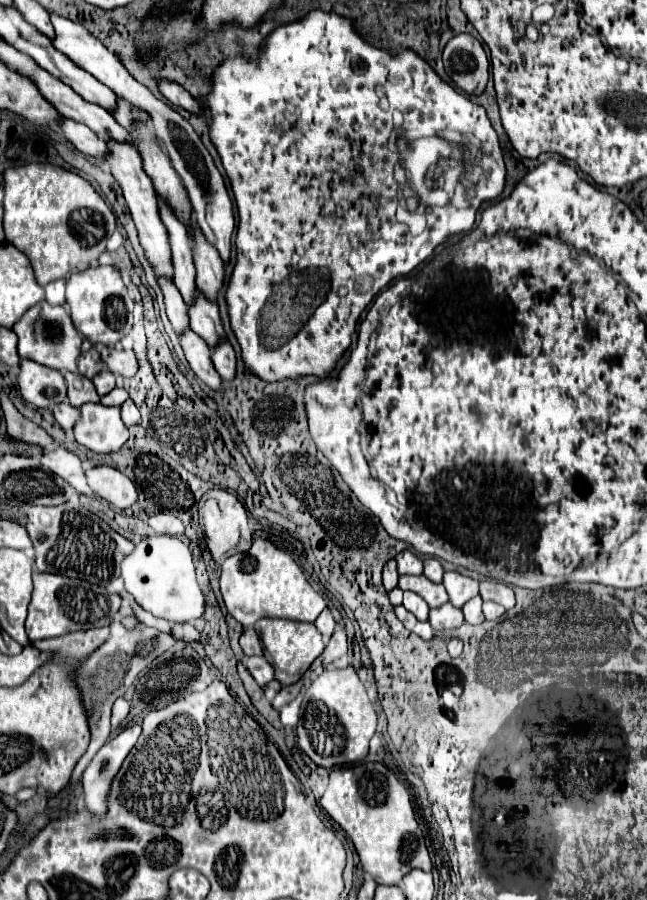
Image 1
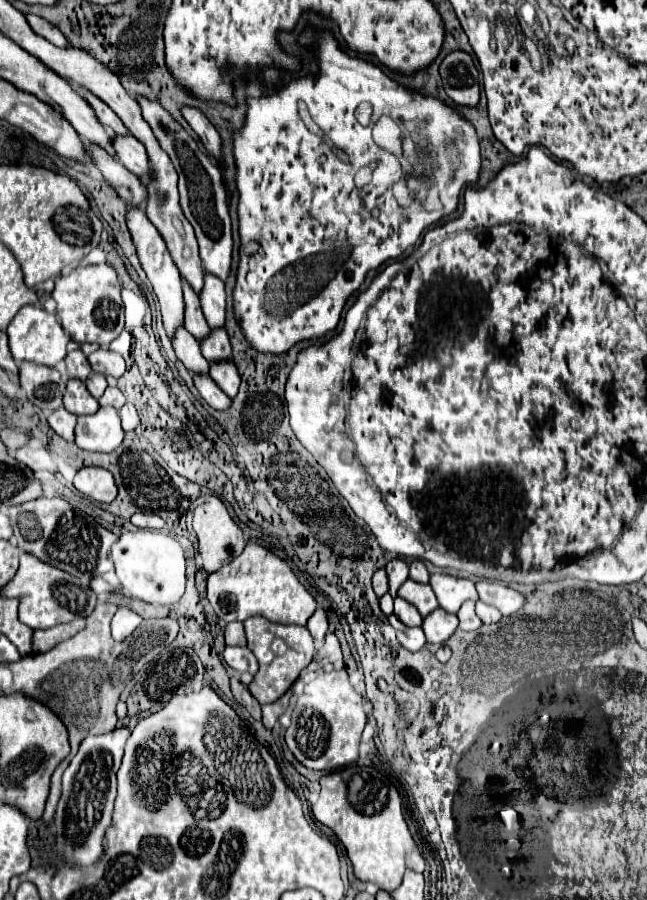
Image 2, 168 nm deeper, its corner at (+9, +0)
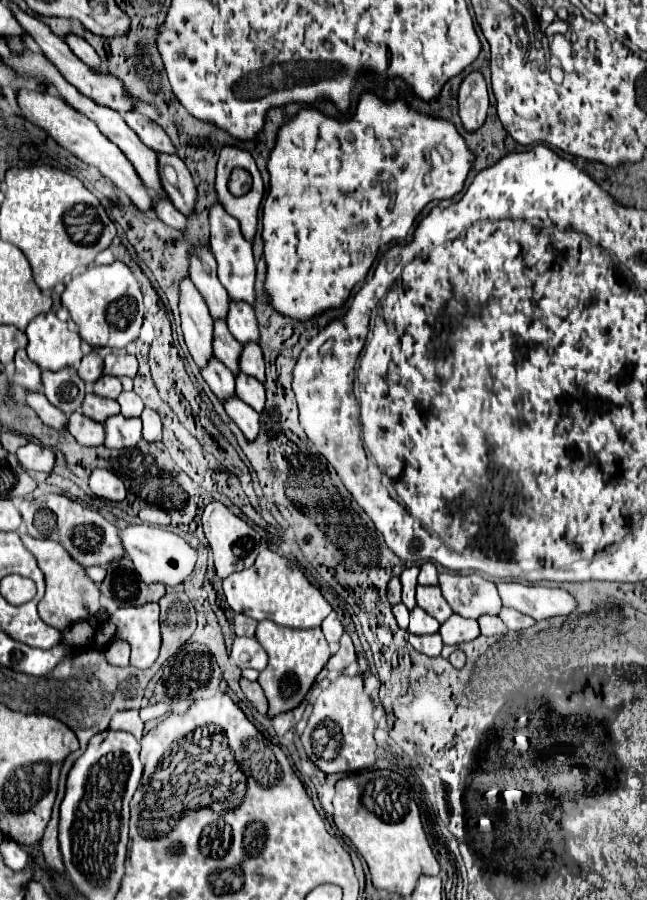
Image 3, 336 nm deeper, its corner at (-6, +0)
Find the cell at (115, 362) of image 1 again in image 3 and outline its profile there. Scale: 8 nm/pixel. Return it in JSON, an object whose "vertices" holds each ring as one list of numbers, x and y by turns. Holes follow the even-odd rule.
{"vertices":[[108,355,104,359,104,373,108,375,116,375,116,377,134,377,138,371,138,361,136,361,136,355]]}

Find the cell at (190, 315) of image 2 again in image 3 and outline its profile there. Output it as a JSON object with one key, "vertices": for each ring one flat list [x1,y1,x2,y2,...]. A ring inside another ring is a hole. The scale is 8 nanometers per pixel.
{"vertices":[[214,319,214,341,212,341,212,347,214,347,214,355,216,355,234,375,240,373,240,369,238,369,238,357,240,357,242,345,236,343,236,339,234,339,232,333,228,331,224,319]]}

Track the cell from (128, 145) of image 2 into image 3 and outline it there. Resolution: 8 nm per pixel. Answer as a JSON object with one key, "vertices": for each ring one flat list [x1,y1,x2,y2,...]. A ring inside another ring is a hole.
{"vertices":[[158,155,158,171,162,187,174,207,184,215,192,213,196,203,196,187,184,161,178,155]]}

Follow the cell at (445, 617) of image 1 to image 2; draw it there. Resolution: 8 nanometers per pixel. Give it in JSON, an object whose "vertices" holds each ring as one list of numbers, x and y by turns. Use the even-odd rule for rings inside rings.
{"vertices":[[435,609,423,619,423,631,427,635,427,643,443,645,457,629,457,615,451,615,443,609]]}

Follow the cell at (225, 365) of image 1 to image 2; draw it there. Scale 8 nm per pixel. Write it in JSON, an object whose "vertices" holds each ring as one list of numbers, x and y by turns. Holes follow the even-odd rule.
{"vertices":[[229,361,225,363,213,363,211,365,211,379,219,385,219,389,223,393,227,393,231,399,237,397,237,391,239,391,239,383,241,383,241,377,237,373,237,367]]}

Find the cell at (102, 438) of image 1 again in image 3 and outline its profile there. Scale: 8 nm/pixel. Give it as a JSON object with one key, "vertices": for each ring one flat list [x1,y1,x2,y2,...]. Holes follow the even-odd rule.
{"vertices":[[118,413,118,415,112,415,104,421,104,429,106,429,104,445,108,449,134,447,142,439,140,417,124,417,122,413]]}

